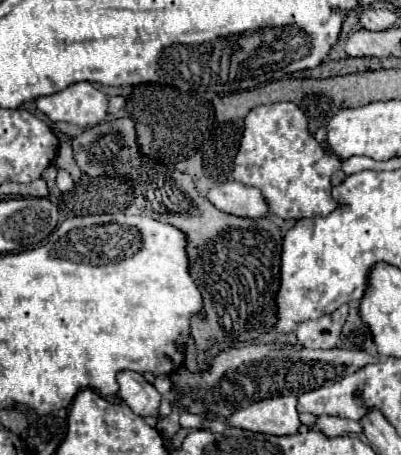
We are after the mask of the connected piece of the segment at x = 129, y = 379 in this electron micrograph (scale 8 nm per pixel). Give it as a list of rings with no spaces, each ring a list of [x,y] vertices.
[[[119,372],[119,396],[127,402],[127,406],[139,416],[159,416],[161,394],[137,372]]]

